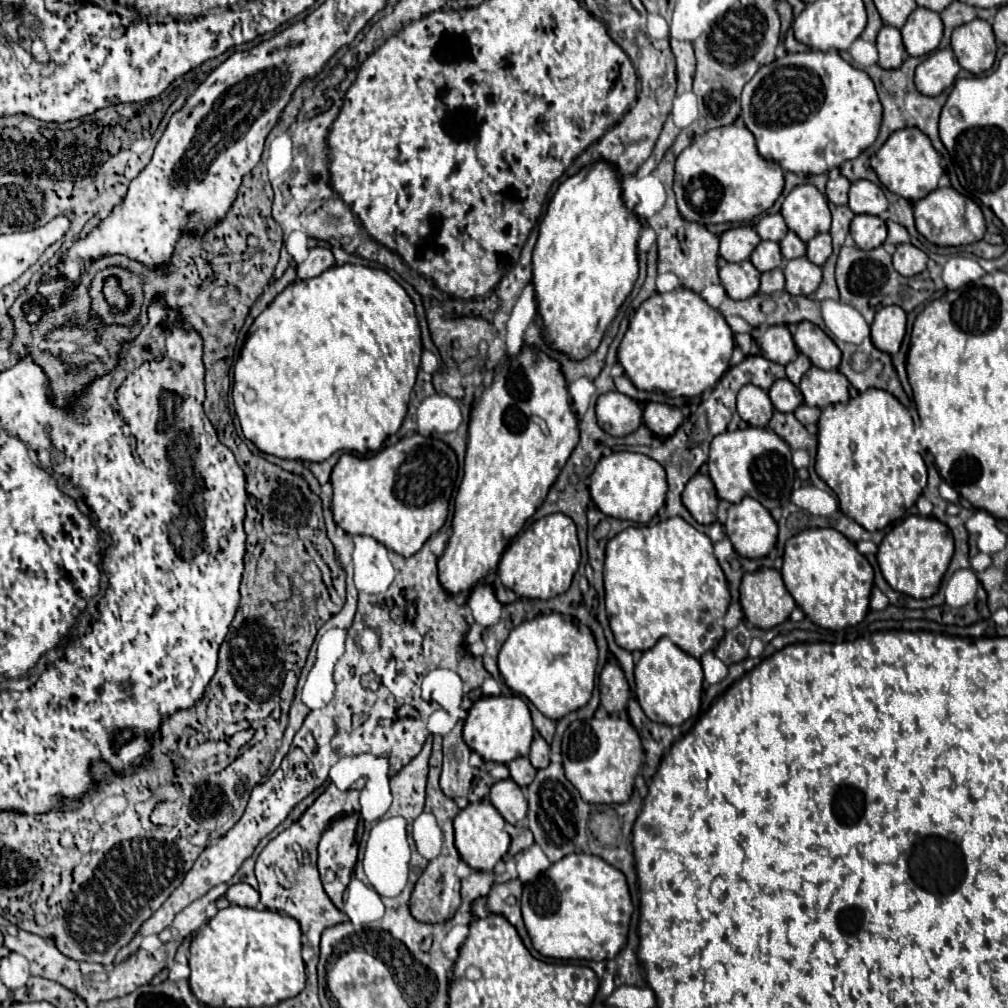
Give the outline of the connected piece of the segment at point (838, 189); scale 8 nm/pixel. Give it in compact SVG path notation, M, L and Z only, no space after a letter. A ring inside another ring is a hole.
M841 174L829 178L827 190L825 190L829 202L833 202L833 204L837 204L837 206L845 206L845 204L847 204L849 186L851 186L851 182L849 182L845 176L841 176Z

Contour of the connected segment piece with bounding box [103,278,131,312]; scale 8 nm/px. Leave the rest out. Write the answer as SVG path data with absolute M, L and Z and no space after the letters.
M109 278L109 280L105 282L103 292L105 292L105 298L107 298L107 302L113 306L115 312L123 312L123 310L127 310L127 304L129 304L131 298L119 290L117 278Z

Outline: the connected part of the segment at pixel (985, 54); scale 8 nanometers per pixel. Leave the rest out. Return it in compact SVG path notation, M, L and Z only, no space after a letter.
M973 20L961 24L951 34L951 48L961 68L969 70L971 74L991 70L997 52L997 42L991 24L985 20Z

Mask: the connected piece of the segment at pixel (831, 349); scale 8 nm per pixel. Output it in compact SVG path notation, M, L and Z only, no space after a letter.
M801 322L793 340L799 352L805 354L813 366L823 370L837 370L841 362L841 350L817 324Z

